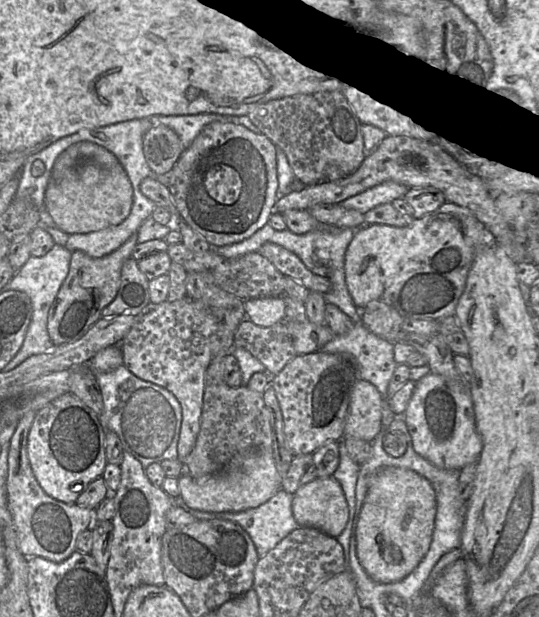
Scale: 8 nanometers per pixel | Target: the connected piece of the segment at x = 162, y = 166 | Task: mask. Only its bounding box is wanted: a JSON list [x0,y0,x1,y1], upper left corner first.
[143,125,184,175]

